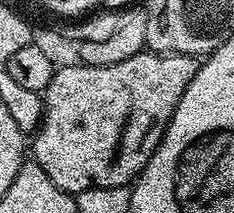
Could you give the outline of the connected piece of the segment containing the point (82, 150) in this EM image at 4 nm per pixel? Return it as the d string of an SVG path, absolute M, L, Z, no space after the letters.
M144 49L135 55L125 57L125 61L114 63L113 65L89 65L88 63L76 62L75 67L60 66L53 78L49 81L47 90L42 92L43 101L43 121L39 124L34 132L33 138L30 140L29 151L33 154L33 162L41 165L41 169L45 169L45 173L49 173L49 177L53 181L53 185L57 185L57 189L65 189L70 195L77 196L85 190L94 187L126 187L134 184L139 178L139 174L143 172L143 167L149 161L149 157L153 157L153 153L157 149L157 145L161 141L161 137L165 133L165 129L169 125L169 121L173 117L173 113L177 109L177 105L181 101L181 97L185 93L185 89L193 77L197 73L200 60L194 55L182 55L181 53L173 53L172 55L160 55L158 51Z

